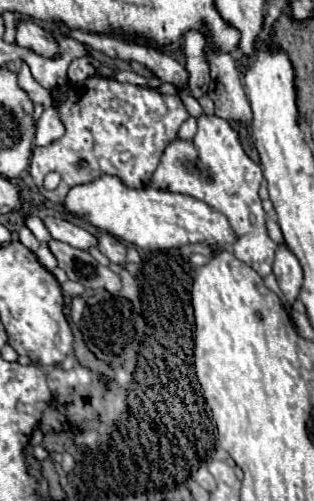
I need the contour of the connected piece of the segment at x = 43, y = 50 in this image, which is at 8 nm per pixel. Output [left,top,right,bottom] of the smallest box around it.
[16,21,60,59]

